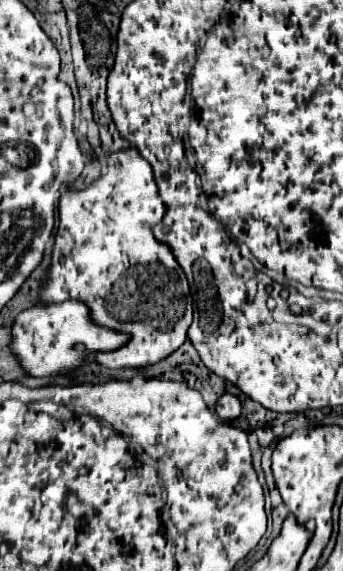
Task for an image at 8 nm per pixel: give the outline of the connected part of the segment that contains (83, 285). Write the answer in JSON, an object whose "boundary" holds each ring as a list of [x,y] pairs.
{"boundary":[[[135,148],[107,158],[107,174],[83,192],[65,192],[59,202],[59,228],[53,246],[53,264],[49,280],[41,290],[41,302],[83,300],[91,308],[91,318],[99,326],[131,334],[131,342],[115,352],[97,354],[95,360],[105,368],[143,368],[157,364],[175,352],[187,340],[187,328],[193,318],[189,284],[185,272],[175,262],[171,250],[153,238],[151,226],[159,224],[165,208],[157,194],[157,184],[147,160],[141,160]]]}

